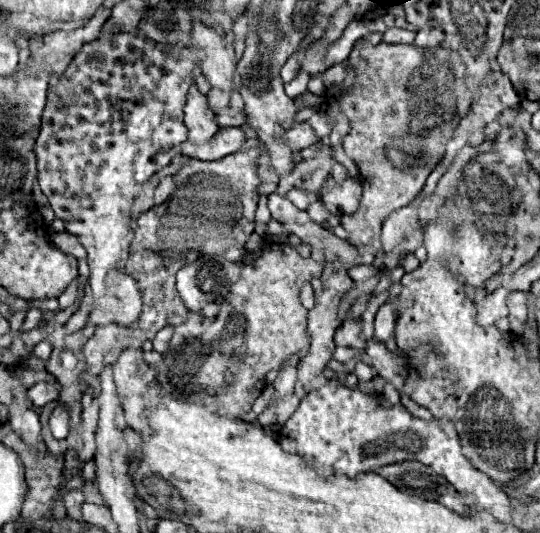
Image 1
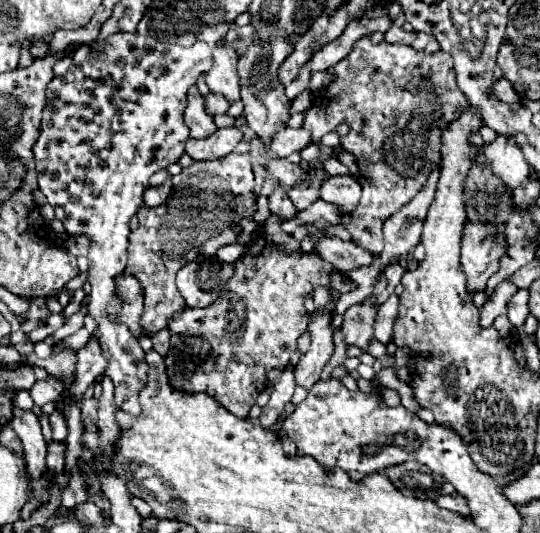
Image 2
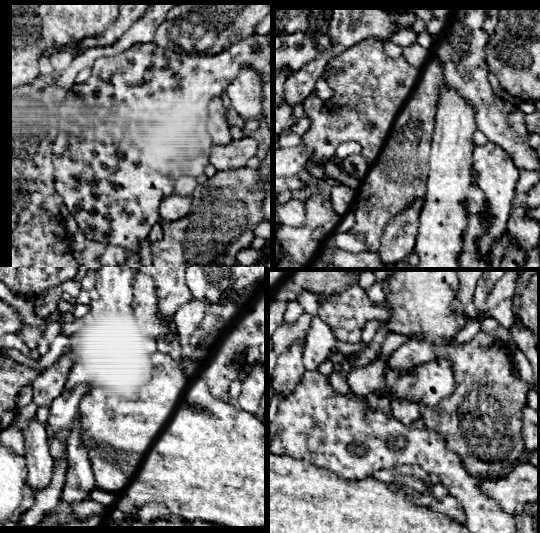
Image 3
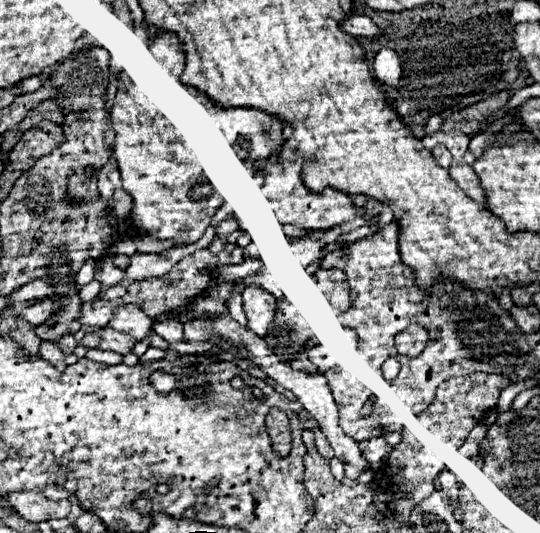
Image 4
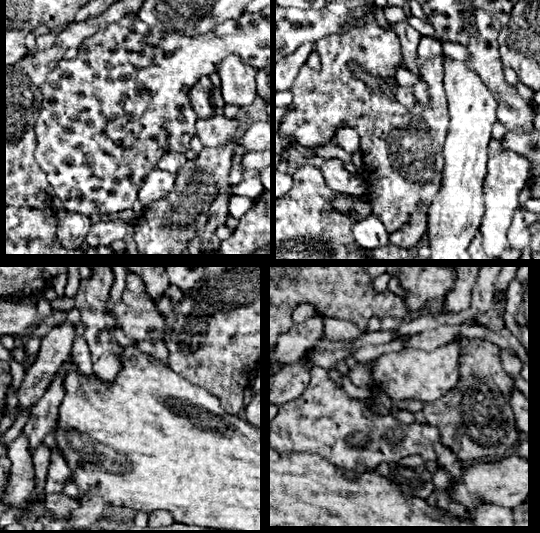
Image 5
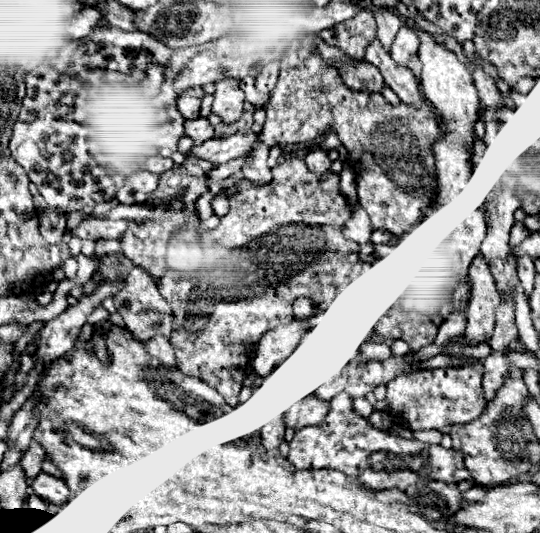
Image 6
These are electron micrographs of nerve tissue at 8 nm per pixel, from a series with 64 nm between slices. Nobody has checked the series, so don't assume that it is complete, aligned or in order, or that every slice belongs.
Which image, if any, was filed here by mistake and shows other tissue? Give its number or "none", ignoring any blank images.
4

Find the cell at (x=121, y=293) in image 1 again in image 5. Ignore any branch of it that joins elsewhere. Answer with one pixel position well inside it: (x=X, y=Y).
(x=136, y=314)

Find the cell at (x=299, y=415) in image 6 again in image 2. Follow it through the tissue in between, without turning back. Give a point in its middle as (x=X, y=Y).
(x=310, y=365)

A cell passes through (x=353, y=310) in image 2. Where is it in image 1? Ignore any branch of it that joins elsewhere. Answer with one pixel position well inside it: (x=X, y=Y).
(x=351, y=335)

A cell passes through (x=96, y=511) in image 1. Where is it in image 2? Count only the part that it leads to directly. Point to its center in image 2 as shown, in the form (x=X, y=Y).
(x=91, y=513)

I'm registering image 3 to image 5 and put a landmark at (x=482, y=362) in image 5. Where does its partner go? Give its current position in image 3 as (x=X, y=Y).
(x=484, y=371)

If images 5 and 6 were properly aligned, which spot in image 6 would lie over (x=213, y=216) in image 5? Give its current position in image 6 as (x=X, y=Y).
(x=196, y=216)

